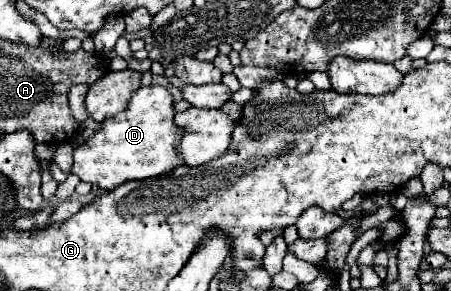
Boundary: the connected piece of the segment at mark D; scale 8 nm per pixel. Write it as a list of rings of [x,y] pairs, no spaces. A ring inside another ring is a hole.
[[[161,85],[141,87],[129,101],[129,109],[109,117],[103,127],[73,153],[73,169],[81,181],[97,183],[105,191],[113,191],[125,181],[151,179],[171,173],[183,165],[177,155],[183,129],[175,125],[175,101],[173,95]]]

